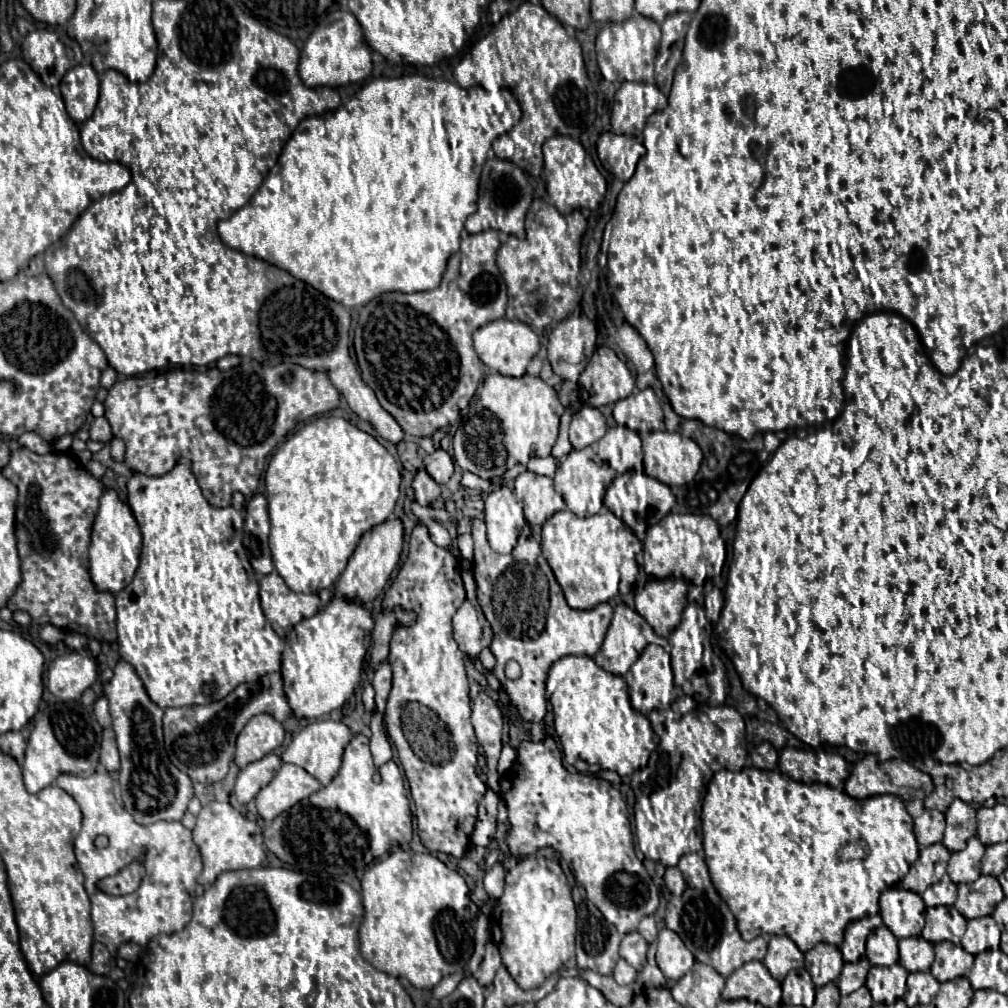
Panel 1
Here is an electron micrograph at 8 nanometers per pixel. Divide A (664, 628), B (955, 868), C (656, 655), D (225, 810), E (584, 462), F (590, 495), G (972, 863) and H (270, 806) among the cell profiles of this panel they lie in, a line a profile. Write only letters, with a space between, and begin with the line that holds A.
A
B G
C
D
E F
H

